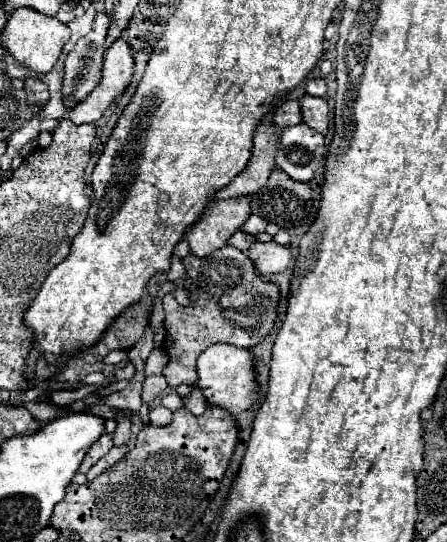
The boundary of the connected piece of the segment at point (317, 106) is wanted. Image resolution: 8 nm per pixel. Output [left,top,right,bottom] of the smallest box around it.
[301,94,329,134]

